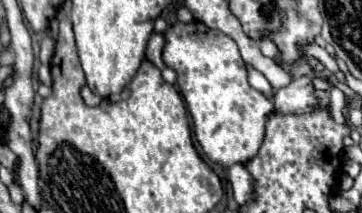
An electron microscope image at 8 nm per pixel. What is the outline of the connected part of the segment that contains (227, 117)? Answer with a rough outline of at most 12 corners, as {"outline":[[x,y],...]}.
{"outline":[[190,21],[164,31],[202,151],[254,159],[274,103],[234,39]]}

